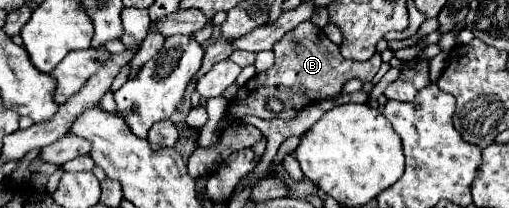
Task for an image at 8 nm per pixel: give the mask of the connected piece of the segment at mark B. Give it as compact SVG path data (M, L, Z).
M302 22L300 26L296 26L296 30L284 34L284 38L280 38L280 42L274 44L272 52L276 56L274 66L268 68L266 72L256 74L240 88L238 96L228 104L228 120L234 122L244 114L268 118L268 108L266 108L268 98L280 98L280 102L284 102L284 110L276 114L278 118L294 118L306 104L340 94L342 86L352 78L360 78L364 84L372 82L372 78L382 66L380 52L376 52L366 62L352 62L342 58L338 46L330 42L326 34L320 28L316 28L312 22Z

